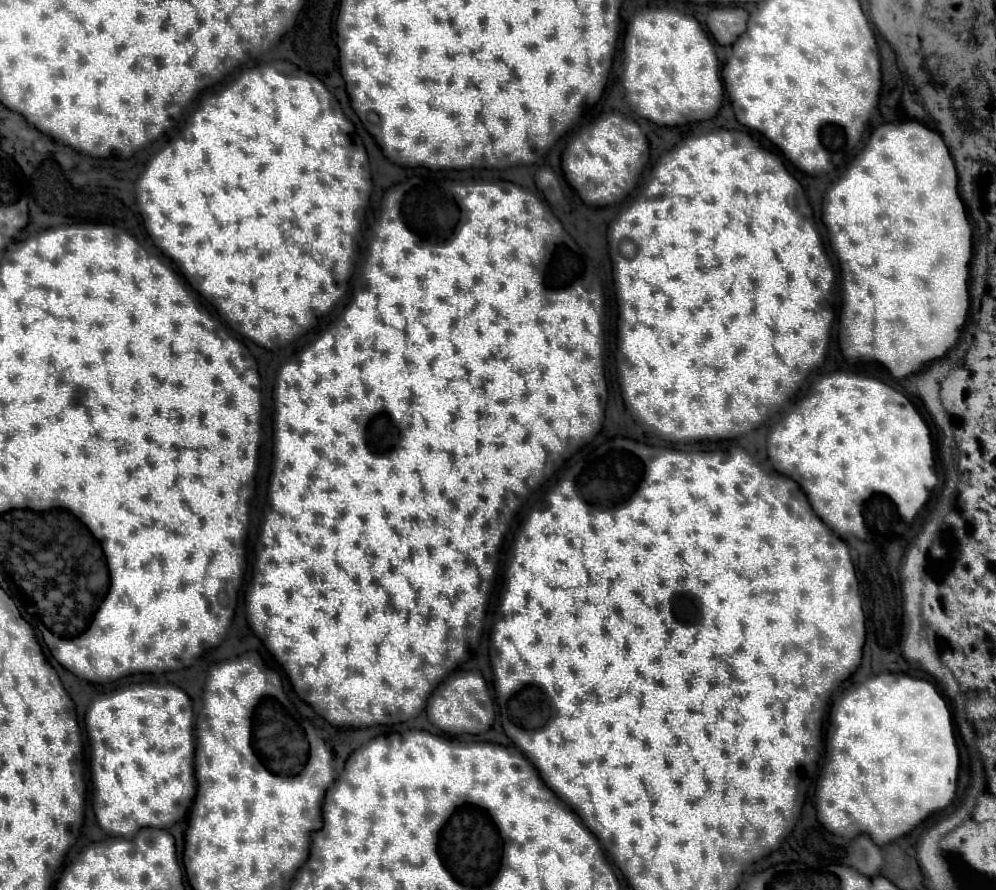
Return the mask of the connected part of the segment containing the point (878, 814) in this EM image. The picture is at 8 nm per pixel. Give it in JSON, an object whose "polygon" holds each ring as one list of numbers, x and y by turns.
{"polygon":[[881,673,877,677,871,677,841,699,835,723,837,723,837,727,835,727,835,735,833,735,831,749,827,755,829,759,823,763,823,765,827,765,825,775,819,779,819,787,817,787,817,819,831,833,847,837,847,839,855,837,857,833,869,833,877,845,885,845,885,843,891,843,893,839,909,833,915,825,919,825,933,811,943,809,953,801,955,791,957,791,957,775,959,775,959,749,957,749,957,741,955,741,951,711,933,683,929,683,925,679,915,679,909,675,893,675,893,673]]}

